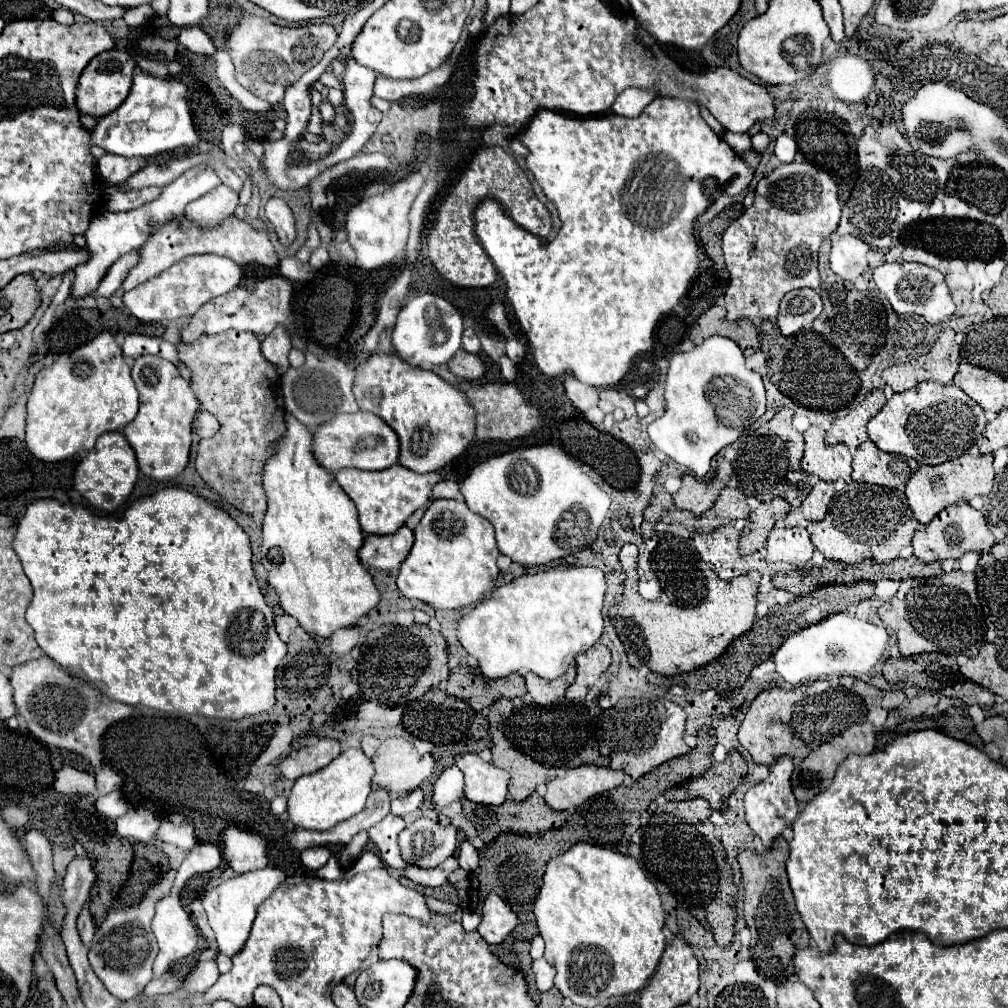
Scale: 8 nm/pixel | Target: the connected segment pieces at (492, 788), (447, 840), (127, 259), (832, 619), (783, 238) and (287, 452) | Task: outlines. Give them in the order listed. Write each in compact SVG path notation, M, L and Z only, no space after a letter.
M459 754L455 764L465 774L465 798L477 804L499 806L507 800L509 772L483 762L477 754Z
M419 818L407 826L399 838L399 850L407 864L419 868L437 868L457 848L457 828L441 826L435 820Z
M133 250L133 252L129 252L129 254L123 254L123 256L109 268L107 276L101 280L99 288L97 288L91 296L105 296L105 298L109 298L109 296L121 286L121 282L125 280L129 268L135 266L135 260L139 260L139 252L137 252L137 250Z
M831 614L827 616L827 620L787 638L775 652L773 662L777 666L777 672L791 684L819 680L829 674L863 676L875 668L881 654L885 652L887 642L889 632L885 628L845 614Z
M791 162L775 168L769 176L761 178L755 190L755 204L743 212L723 234L725 264L731 274L725 292L727 320L739 318L767 318L775 320L781 298L799 288L819 288L817 250L827 234L833 234L841 220L841 204L837 198L837 184L833 178L809 162Z
M291 414L285 416L287 436L277 442L277 452L267 460L263 470L263 484L269 496L267 514L263 518L261 564L267 570L267 582L279 596L283 612L293 616L299 626L319 638L329 638L339 628L351 628L379 604L379 590L367 568L363 568L357 552L363 546L363 532L357 522L357 508L351 498L339 488L335 476L329 474L311 454L313 434Z

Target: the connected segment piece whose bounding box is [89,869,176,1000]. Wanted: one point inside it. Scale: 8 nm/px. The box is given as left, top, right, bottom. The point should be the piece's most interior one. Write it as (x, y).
(123, 950)

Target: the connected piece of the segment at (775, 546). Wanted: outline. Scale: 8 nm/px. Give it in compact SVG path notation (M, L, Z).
M781 524L771 530L765 548L767 562L789 562L797 568L803 568L815 550L805 528L785 528Z

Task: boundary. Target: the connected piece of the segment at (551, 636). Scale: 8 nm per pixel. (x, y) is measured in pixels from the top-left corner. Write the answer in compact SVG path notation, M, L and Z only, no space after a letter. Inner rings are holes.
M571 566L563 570L545 570L537 574L519 576L501 588L497 588L491 598L475 606L469 614L459 620L457 640L467 650L467 654L479 660L481 674L485 678L507 678L513 672L537 674L545 680L555 680L563 676L569 664L579 652L591 648L603 632L603 596L607 584L599 568L593 566Z

